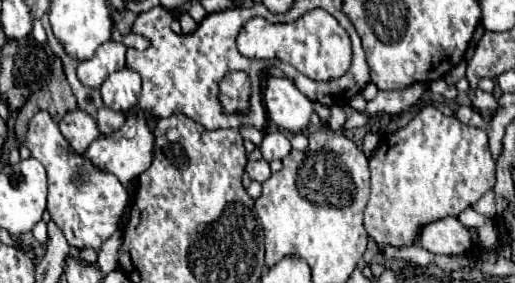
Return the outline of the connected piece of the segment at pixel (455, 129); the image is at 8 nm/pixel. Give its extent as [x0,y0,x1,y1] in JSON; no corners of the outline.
[365,106,495,246]

